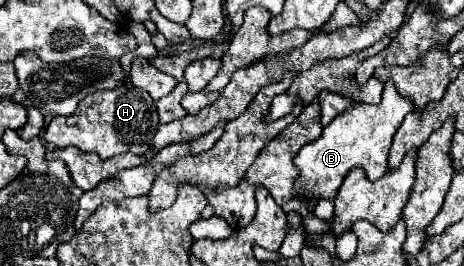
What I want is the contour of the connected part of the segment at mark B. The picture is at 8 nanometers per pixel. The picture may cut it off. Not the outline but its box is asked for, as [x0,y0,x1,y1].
[294,82,416,198]

